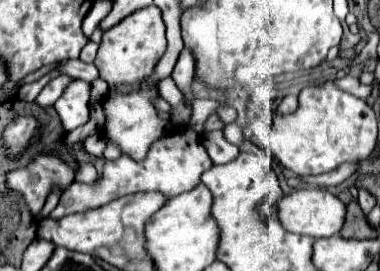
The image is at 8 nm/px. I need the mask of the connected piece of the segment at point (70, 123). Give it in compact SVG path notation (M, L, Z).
M73 79L65 93L57 99L55 111L59 113L65 131L73 131L85 125L89 119L89 89L91 85L83 79Z

